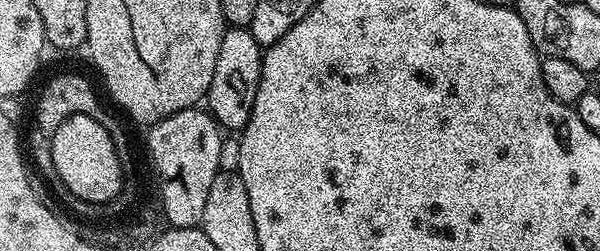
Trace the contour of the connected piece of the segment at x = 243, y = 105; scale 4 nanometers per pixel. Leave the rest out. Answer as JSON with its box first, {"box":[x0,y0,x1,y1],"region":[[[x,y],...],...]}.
{"box":[205,26,263,132],"region":[[[242,26],[224,29],[221,49],[217,52],[217,68],[213,68],[213,80],[205,99],[210,113],[224,131],[242,132],[249,124],[253,100],[257,100],[257,88],[261,84],[262,67],[263,50],[250,29]]]}

